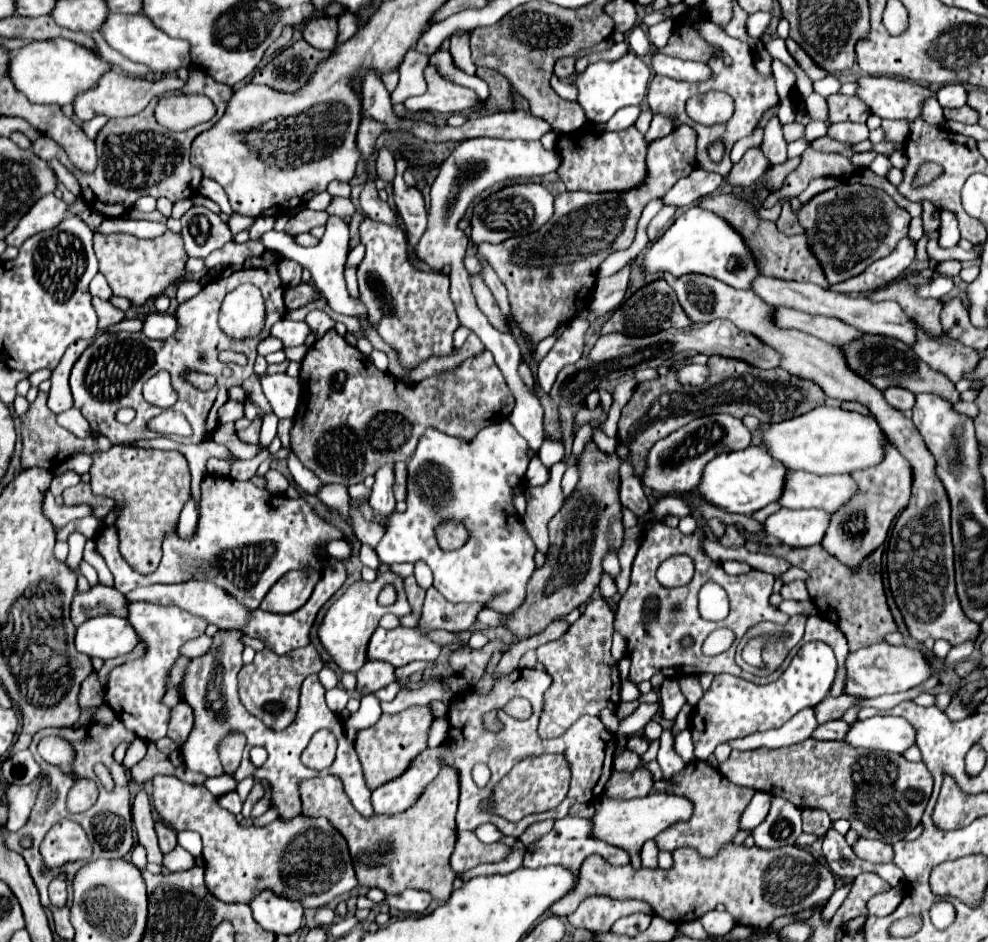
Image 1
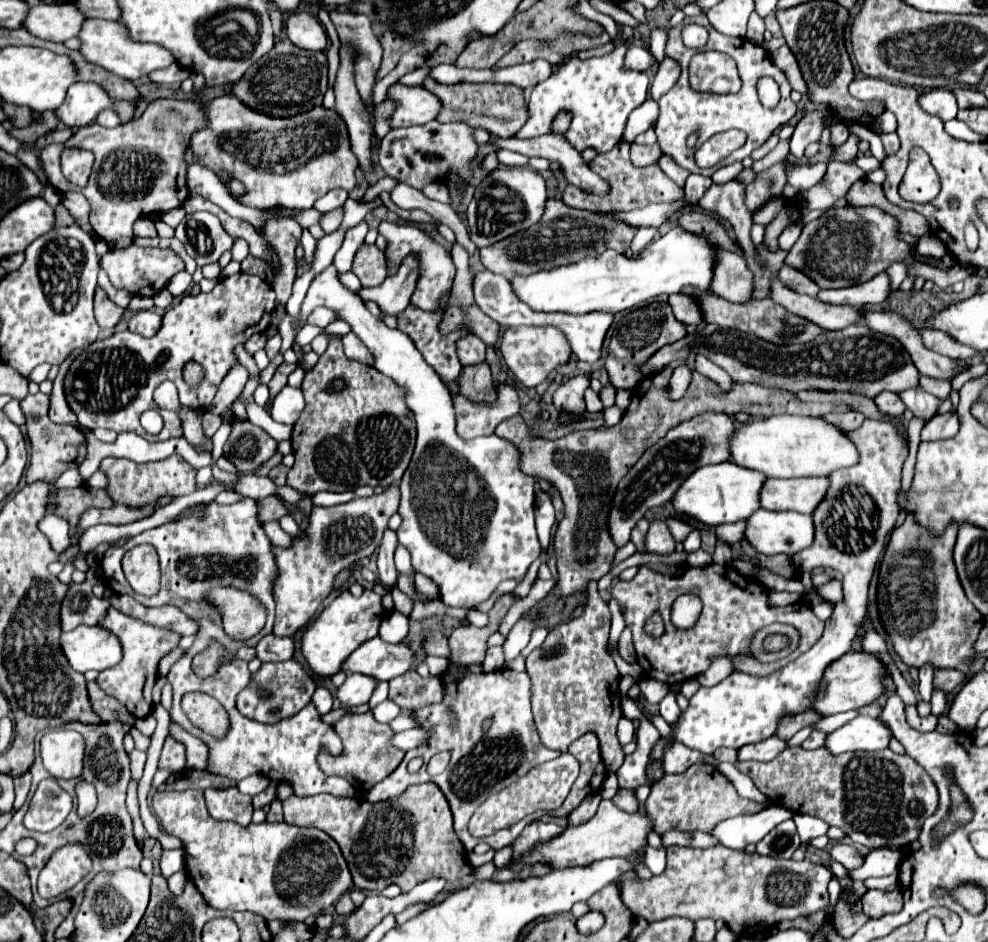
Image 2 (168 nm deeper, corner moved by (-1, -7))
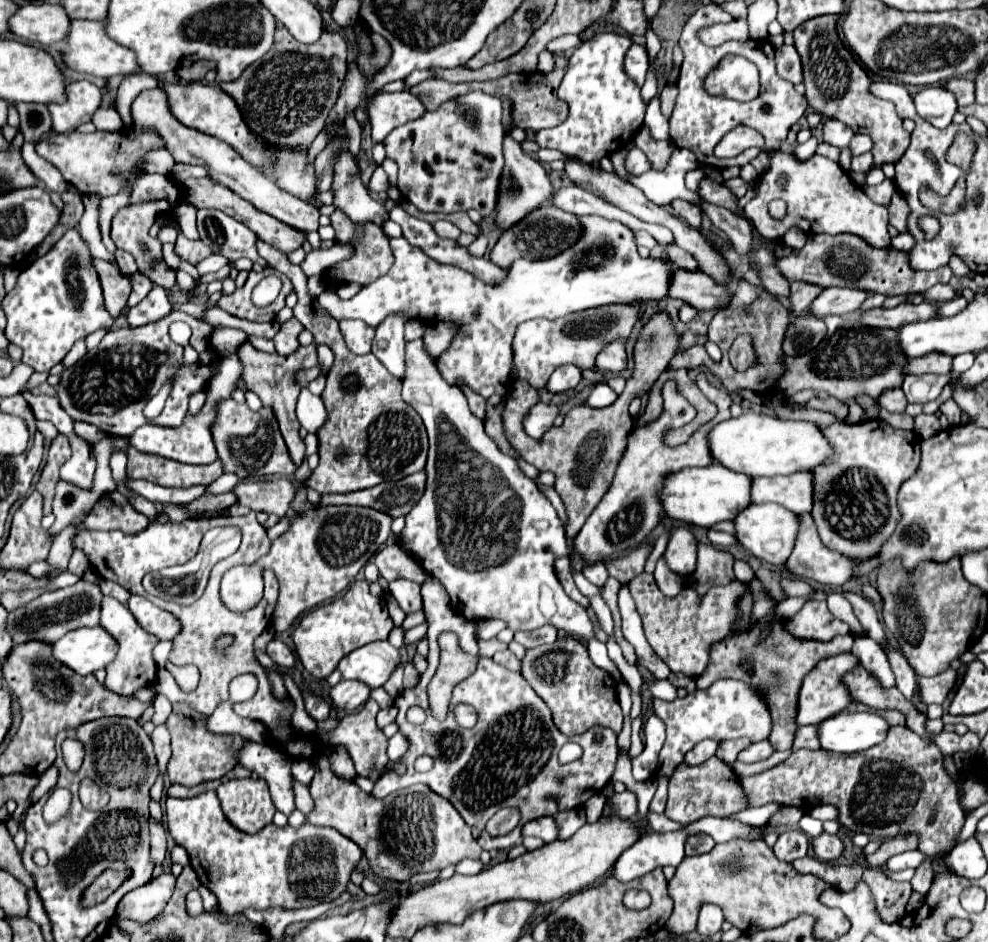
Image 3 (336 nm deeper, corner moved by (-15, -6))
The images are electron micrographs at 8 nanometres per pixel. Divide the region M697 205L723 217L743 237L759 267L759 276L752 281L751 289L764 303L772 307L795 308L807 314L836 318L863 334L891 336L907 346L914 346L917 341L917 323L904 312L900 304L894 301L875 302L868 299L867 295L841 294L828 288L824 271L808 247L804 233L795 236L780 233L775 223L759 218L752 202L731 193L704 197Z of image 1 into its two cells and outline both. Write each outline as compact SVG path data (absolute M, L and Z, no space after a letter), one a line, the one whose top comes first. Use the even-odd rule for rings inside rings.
M731 193L704 197L697 202L697 205L699 208L709 209L723 217L736 233L743 237L747 248L751 249L755 261L758 262L759 273L781 280L809 282L825 289L829 287L819 260L813 256L804 233L795 236L780 233L775 223L759 218L752 202L745 201L742 197Z
M759 273L759 276L752 281L751 289L754 294L760 296L761 300L764 300L764 303L772 307L795 308L797 311L807 314L836 318L845 324L850 324L863 334L891 336L904 342L907 346L914 346L917 341L916 321L904 312L900 304L894 301L875 302L868 299L867 295L841 294L809 282L781 280L762 273Z

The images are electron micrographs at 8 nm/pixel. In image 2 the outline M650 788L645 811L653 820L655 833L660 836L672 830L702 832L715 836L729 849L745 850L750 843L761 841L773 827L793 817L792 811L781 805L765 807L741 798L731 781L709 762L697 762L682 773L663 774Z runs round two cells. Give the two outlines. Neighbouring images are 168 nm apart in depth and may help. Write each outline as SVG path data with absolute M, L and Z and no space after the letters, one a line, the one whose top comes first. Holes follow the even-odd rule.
M697 762L682 773L663 774L650 788L645 811L653 820L655 833L660 836L672 830L711 834L725 819L757 813L765 808L763 804L741 798L731 781L709 762Z
M772 804L757 813L725 819L711 836L729 849L745 850L750 843L758 843L773 827L792 817L789 809Z

